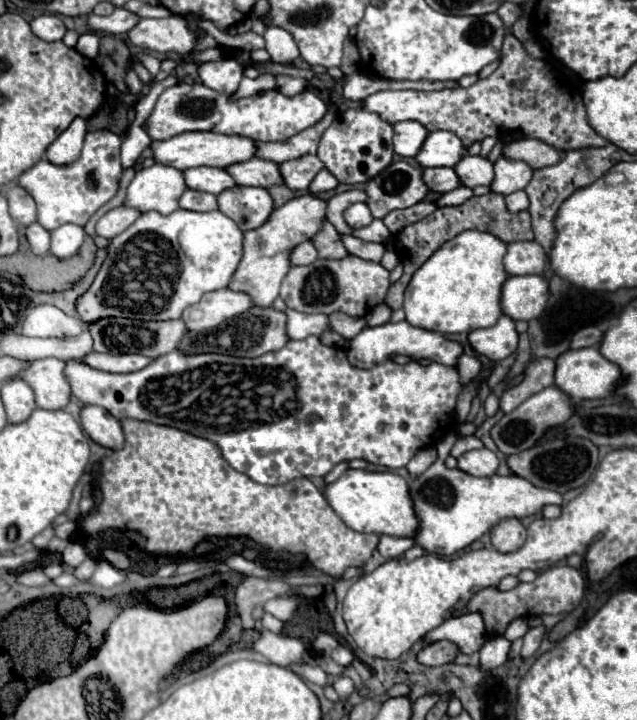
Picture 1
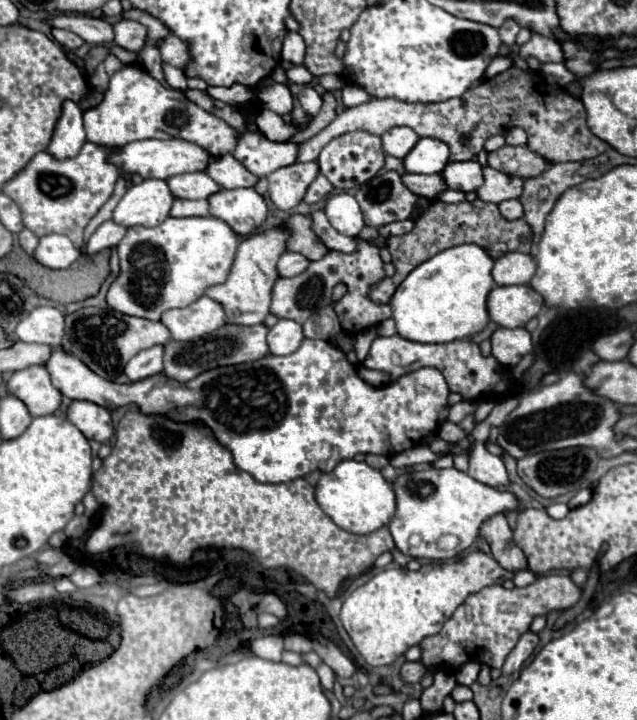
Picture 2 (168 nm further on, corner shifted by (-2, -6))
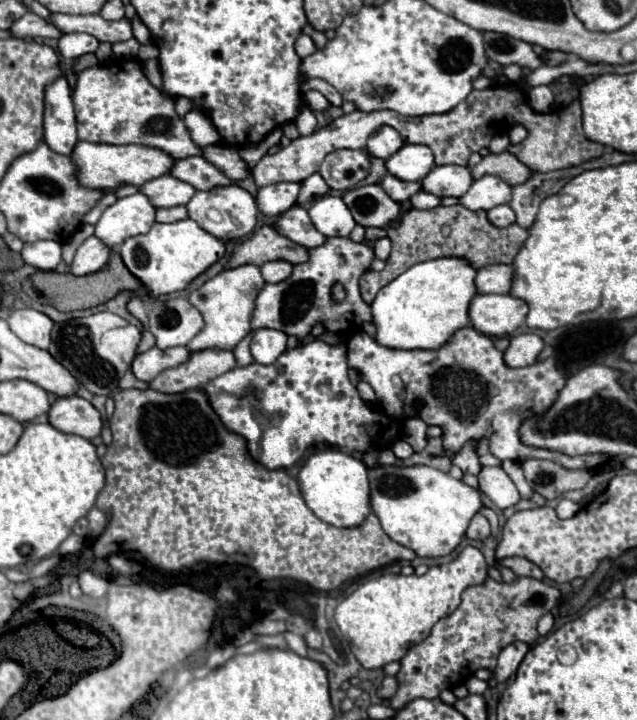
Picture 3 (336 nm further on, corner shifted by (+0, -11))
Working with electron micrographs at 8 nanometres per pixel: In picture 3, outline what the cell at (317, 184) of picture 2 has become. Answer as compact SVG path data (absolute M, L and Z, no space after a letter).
M316 172L316 174L312 174L310 178L306 178L306 180L302 182L302 190L300 190L300 196L298 196L298 204L306 206L306 204L314 202L316 198L326 196L328 190L330 190L328 184L326 184L324 178Z

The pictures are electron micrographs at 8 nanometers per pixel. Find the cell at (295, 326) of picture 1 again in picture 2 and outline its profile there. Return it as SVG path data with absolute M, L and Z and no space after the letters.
M280 319L268 331L268 349L272 355L290 355L302 343L302 325L290 319Z

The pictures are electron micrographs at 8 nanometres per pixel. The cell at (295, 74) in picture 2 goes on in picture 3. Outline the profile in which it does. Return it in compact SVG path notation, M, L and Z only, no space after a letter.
M308 90L306 92L306 100L308 100L308 106L312 110L326 110L330 106L330 102L318 90Z

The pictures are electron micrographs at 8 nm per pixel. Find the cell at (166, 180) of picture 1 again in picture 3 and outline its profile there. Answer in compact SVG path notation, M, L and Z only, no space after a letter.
M136 192L132 196L116 200L108 206L98 224L96 236L108 246L120 246L126 238L146 234L156 222L156 206L146 194Z

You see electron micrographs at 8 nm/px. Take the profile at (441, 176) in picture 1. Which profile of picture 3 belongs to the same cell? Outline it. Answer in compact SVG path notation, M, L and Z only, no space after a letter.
M386 174L380 184L386 188L386 192L390 194L390 198L398 200L398 202L410 200L416 192L422 190L420 182L406 182L406 180L400 180L400 178L392 176L392 174Z

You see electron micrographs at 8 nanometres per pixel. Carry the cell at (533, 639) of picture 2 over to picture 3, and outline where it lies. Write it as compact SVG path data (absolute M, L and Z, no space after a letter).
M514 642L510 646L506 646L500 656L498 656L498 666L494 670L494 676L498 682L506 682L508 678L512 678L520 666L520 662L524 660L526 652L530 650L528 644L524 642Z

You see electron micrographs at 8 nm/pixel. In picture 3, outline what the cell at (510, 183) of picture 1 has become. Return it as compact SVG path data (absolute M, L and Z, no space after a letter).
M482 176L474 180L470 190L460 198L460 204L470 210L490 210L500 204L508 204L512 188L498 176Z

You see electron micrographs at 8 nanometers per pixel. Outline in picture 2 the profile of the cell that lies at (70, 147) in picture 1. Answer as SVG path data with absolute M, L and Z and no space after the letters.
M74 101L62 103L62 115L56 121L52 141L48 145L48 153L58 159L76 157L80 147L86 143L84 133L83 111Z

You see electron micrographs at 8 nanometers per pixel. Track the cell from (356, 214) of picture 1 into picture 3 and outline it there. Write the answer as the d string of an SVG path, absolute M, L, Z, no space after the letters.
M322 196L308 208L314 226L328 238L348 236L356 226L350 210L340 196Z

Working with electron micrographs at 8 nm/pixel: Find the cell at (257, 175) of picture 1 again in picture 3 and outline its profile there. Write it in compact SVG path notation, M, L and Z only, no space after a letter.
M192 156L186 160L178 160L172 168L172 176L182 182L192 184L196 190L212 190L218 186L236 184L220 168L210 164L204 156Z

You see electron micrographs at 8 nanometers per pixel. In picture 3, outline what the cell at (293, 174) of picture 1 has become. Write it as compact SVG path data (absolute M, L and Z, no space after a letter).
M280 182L270 184L258 190L258 208L266 216L278 216L290 210L298 202L298 192L302 188L302 182Z

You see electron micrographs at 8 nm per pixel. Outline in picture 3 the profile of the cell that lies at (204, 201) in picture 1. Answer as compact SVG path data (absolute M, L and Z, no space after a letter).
M174 206L174 208L160 208L156 212L156 220L158 222L178 222L188 218L188 210L186 206Z

